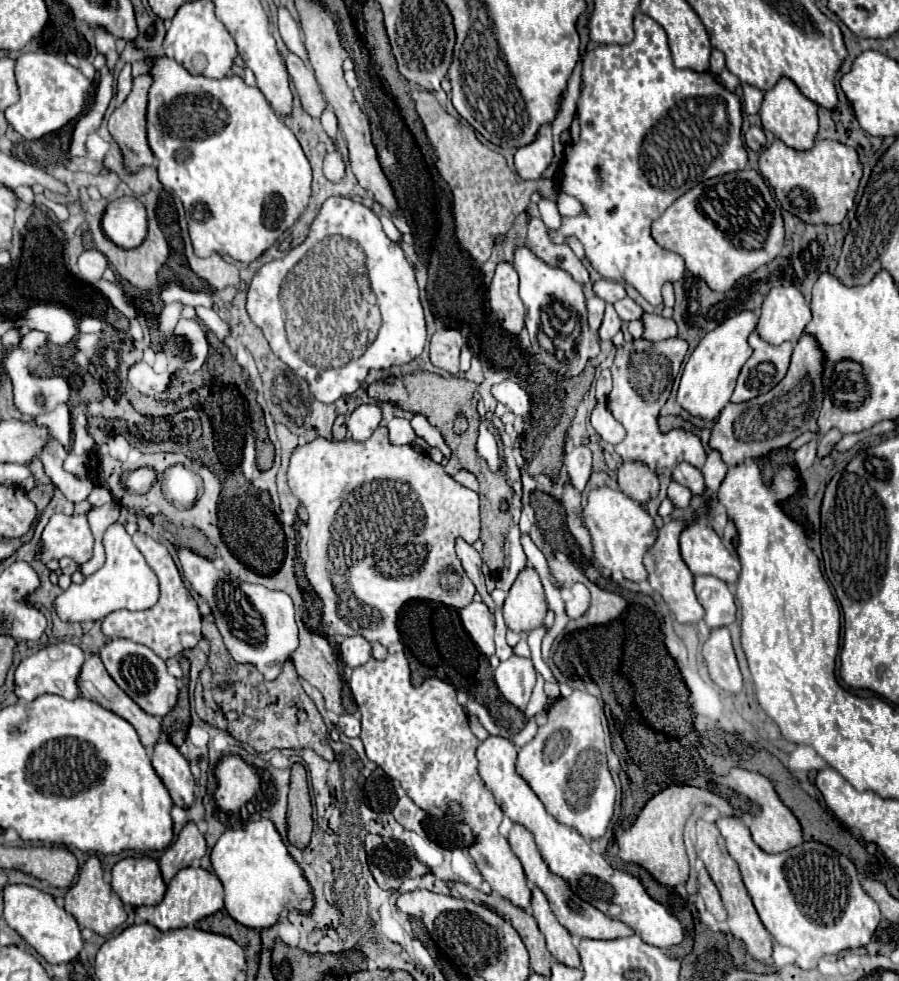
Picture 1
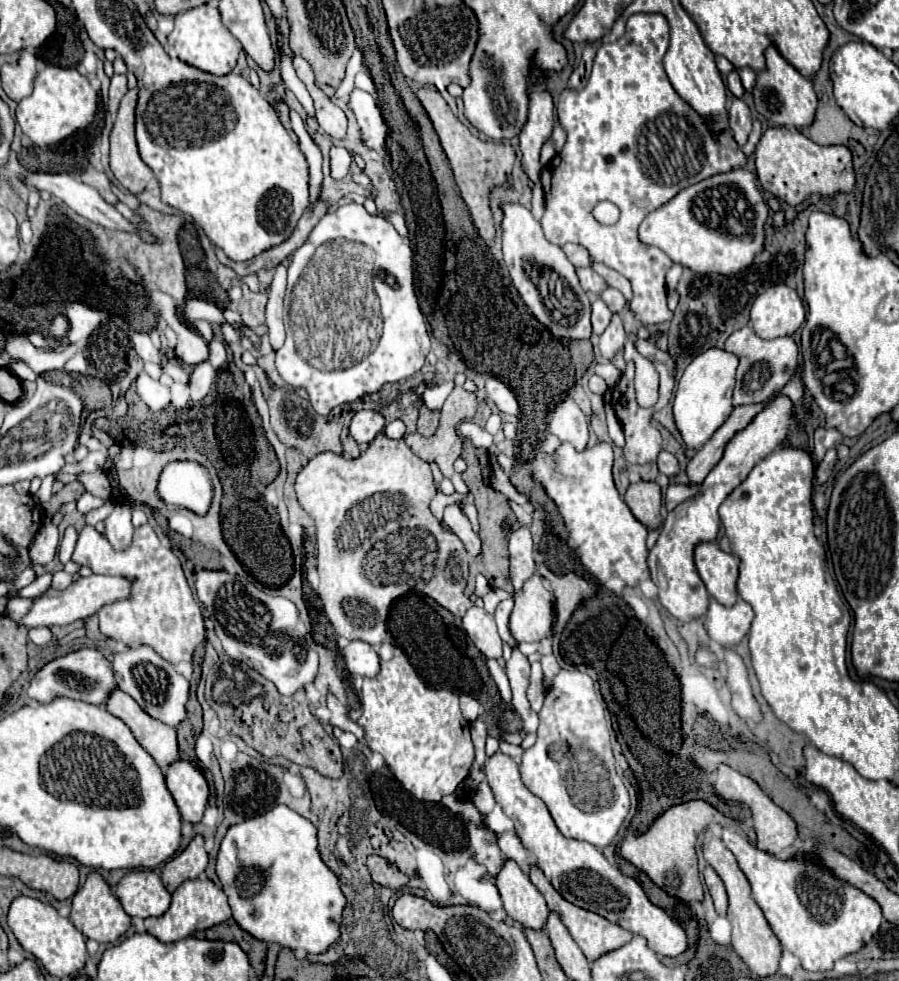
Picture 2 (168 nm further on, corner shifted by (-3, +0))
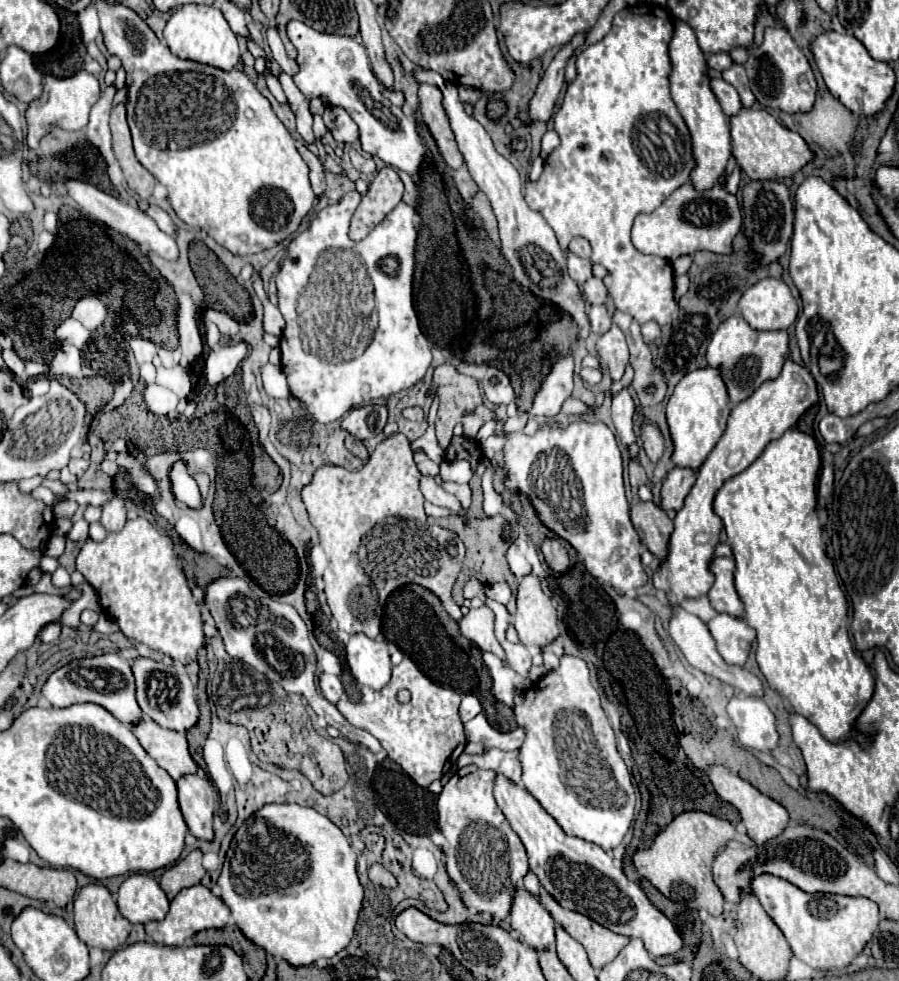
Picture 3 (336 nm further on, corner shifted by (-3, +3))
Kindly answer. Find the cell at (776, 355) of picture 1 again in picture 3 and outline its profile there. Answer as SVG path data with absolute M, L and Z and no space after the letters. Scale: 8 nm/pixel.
M733 315L731 319L725 319L713 333L705 359L709 367L719 369L729 399L735 405L747 399L763 381L775 379L787 355L789 355L787 331L755 331L747 325L747 321L741 315Z

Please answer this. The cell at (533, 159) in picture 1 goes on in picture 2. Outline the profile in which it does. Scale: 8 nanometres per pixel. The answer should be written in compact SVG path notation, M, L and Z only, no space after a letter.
M543 90L533 92L529 96L529 118L519 134L519 150L523 154L521 160L523 172L535 184L539 182L541 176L541 162L539 162L541 148L551 138L553 120L555 120L555 110L551 96Z

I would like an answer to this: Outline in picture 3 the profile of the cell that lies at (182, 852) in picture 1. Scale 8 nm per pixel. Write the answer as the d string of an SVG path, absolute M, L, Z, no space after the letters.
M191 851L185 859L181 859L179 863L175 863L173 867L169 867L163 875L161 875L161 889L165 891L167 899L171 901L181 889L185 887L193 887L197 885L203 875L205 875L205 869L201 865L201 851Z

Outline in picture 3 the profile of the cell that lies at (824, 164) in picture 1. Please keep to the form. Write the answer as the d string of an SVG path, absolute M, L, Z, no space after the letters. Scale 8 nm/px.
M741 109L737 115L729 117L733 159L745 171L749 179L787 179L793 177L811 157L807 143L795 131L783 127L773 115L763 109Z

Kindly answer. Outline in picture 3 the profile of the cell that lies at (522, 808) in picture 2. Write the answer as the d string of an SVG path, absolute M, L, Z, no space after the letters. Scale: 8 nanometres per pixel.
M497 775L495 799L509 825L525 845L531 871L539 877L545 891L561 907L587 915L613 933L639 937L651 957L673 955L681 949L683 941L673 923L649 903L641 887L629 881L623 869L617 869L613 865L613 859L599 845L567 835L525 787L511 783L503 775Z

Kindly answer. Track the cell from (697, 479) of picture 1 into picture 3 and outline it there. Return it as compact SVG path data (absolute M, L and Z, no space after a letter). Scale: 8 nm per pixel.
M641 423L641 441L647 457L657 463L663 455L663 437L659 427L653 423Z

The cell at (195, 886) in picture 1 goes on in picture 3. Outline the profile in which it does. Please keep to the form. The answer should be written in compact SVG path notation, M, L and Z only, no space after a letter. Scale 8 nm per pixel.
M193 885L189 889L183 889L171 901L171 909L163 921L145 923L145 933L147 933L147 939L153 943L181 947L195 933L199 933L203 929L223 929L227 925L227 921L229 921L229 907L219 897L215 897L207 887Z

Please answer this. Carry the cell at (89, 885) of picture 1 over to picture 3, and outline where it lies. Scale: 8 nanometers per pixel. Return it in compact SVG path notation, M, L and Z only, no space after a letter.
M87 885L75 895L75 931L83 943L89 947L99 947L103 951L115 951L119 949L129 933L131 933L131 923L119 913L117 903L113 901L111 893L103 885Z

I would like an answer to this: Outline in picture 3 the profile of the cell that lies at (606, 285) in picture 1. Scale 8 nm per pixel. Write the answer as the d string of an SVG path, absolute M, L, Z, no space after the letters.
M567 251L567 271L569 271L569 277L577 285L583 285L593 275L591 273L591 261L589 259L581 259L581 257L573 255L571 251Z

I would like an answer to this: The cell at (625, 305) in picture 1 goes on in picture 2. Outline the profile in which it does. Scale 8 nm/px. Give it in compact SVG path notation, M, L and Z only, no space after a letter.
M607 288L607 290L601 294L601 300L609 306L611 312L621 312L621 310L627 306L625 296L623 296L619 290L615 290L615 288Z

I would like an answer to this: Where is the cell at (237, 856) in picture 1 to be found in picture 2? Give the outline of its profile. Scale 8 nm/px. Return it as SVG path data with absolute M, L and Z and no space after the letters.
M275 806L263 816L231 826L219 848L217 876L223 884L223 892L229 896L229 906L233 910L235 922L251 936L263 942L277 942L285 948L303 950L309 954L325 952L331 944L337 942L339 920L345 906L345 898L339 890L339 880L323 864L317 852L315 826L287 806Z

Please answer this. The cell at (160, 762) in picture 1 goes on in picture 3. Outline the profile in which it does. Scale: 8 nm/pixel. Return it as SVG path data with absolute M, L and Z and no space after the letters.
M201 773L185 775L177 781L179 805L189 831L203 841L213 841L213 813L219 791Z

